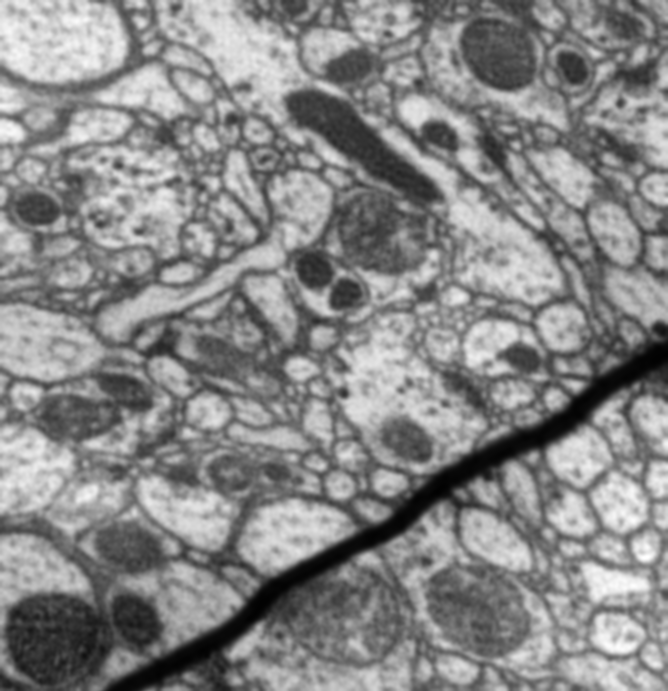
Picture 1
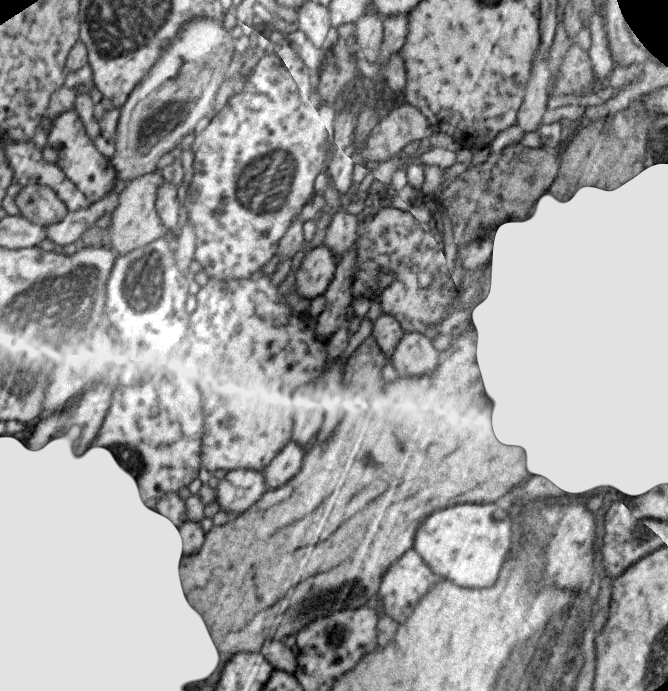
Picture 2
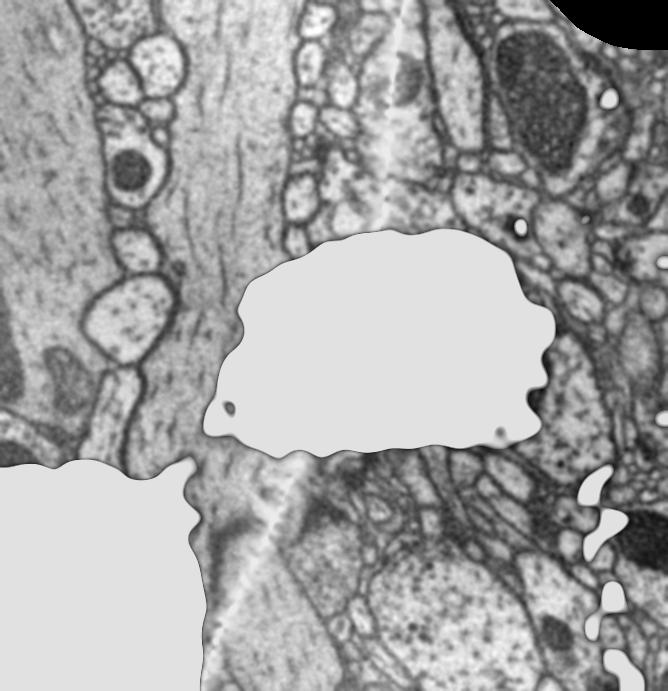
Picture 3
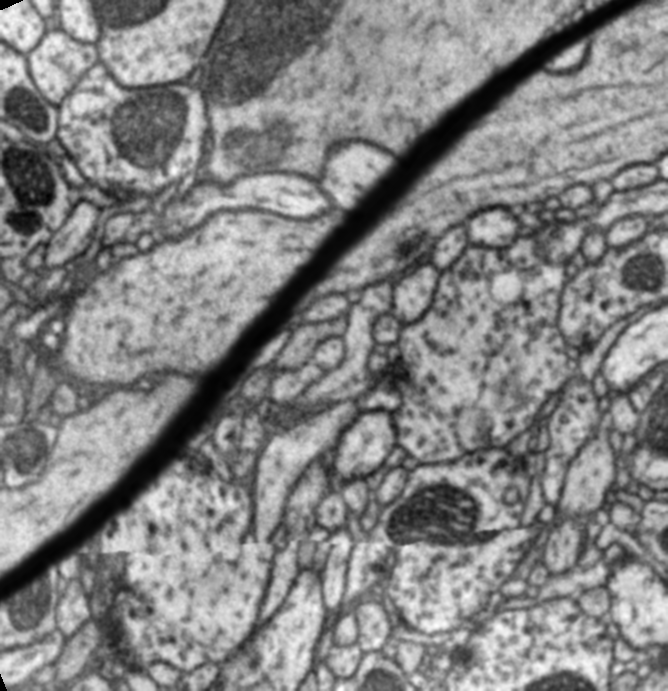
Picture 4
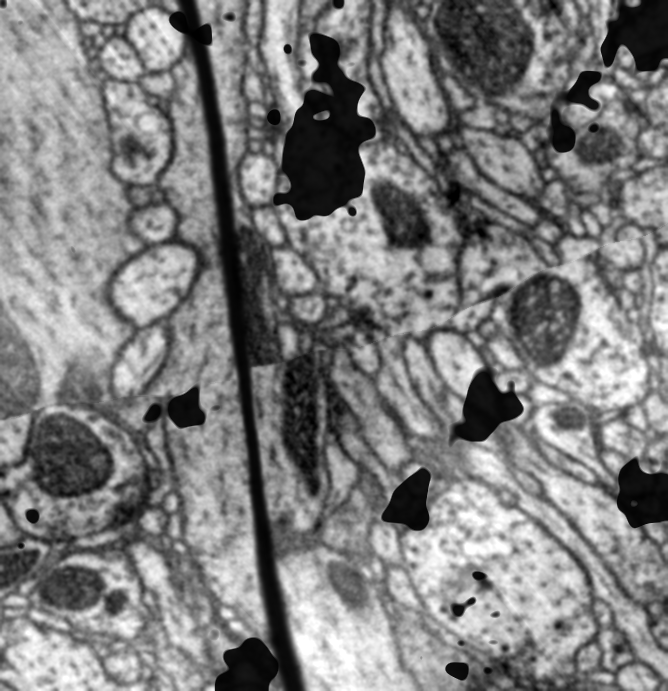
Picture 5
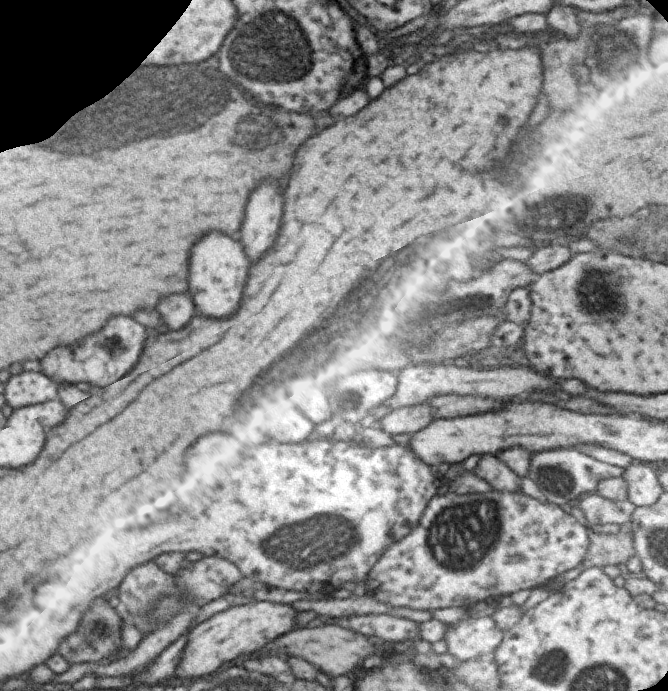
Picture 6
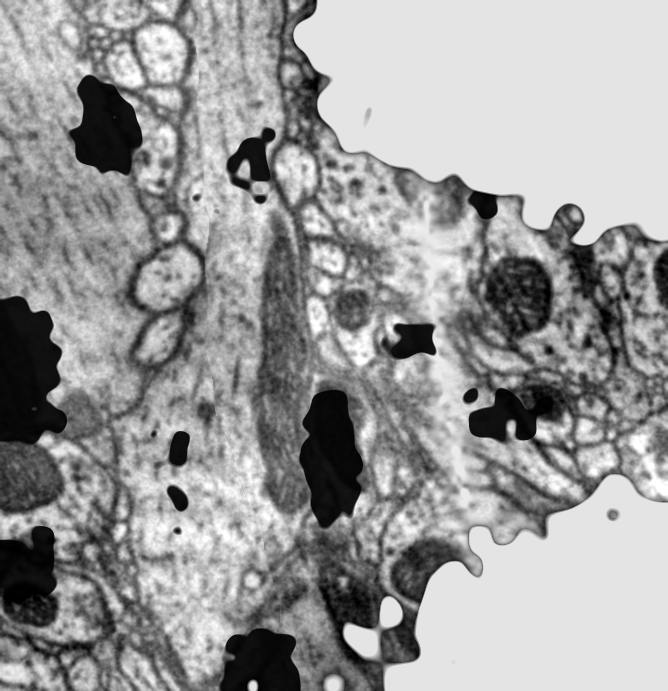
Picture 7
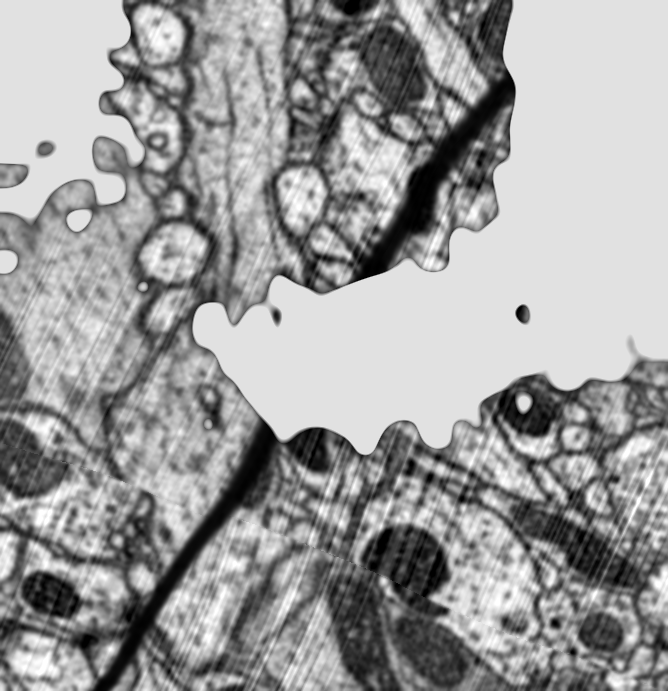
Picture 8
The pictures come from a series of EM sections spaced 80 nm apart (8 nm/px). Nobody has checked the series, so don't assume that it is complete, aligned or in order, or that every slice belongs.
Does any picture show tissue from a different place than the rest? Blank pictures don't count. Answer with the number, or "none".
1

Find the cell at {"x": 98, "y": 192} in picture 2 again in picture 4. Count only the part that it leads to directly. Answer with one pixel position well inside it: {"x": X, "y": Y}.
{"x": 644, "y": 609}

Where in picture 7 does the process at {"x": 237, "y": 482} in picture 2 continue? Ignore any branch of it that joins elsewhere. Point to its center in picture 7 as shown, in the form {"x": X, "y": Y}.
{"x": 296, "y": 173}

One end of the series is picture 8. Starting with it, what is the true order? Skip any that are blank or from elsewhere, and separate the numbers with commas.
8, 7, 6, 5, 4, 3, 2

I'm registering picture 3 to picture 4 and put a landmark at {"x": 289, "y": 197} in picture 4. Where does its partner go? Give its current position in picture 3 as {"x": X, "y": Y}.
{"x": 124, "y": 390}

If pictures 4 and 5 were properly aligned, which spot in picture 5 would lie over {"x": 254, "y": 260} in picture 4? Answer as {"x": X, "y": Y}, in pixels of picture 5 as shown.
{"x": 226, "y": 408}

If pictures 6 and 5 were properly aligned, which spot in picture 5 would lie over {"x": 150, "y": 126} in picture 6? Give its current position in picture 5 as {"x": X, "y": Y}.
{"x": 0, "y": 330}

